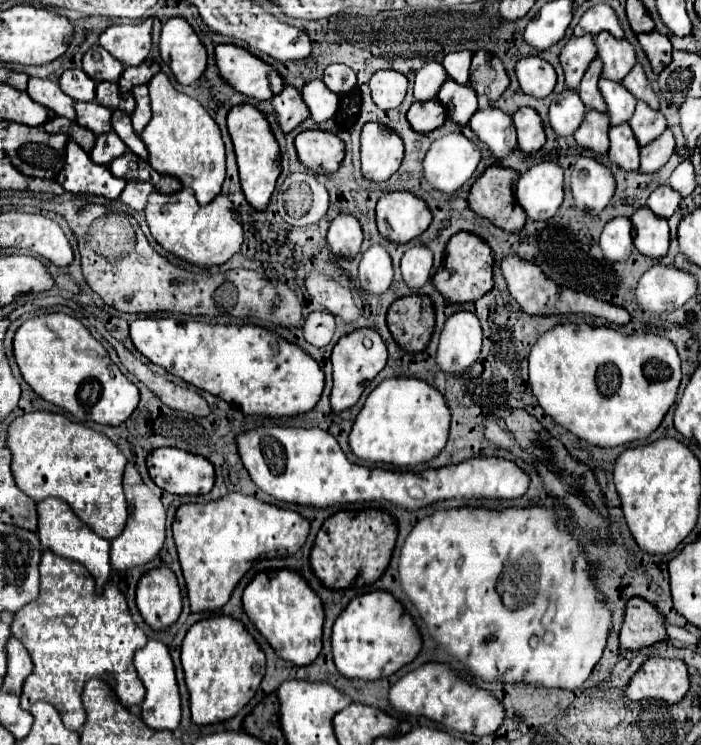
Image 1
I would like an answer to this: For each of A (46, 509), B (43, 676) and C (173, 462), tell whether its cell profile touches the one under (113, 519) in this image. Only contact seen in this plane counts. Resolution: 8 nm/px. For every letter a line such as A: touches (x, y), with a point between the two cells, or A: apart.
A: touches (76, 515)
B: apart
C: apart

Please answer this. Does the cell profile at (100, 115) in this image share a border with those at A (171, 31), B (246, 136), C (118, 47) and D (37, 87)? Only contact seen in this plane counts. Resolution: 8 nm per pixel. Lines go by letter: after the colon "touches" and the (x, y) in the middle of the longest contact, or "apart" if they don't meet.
A: apart
B: apart
C: apart
D: touches (75, 111)

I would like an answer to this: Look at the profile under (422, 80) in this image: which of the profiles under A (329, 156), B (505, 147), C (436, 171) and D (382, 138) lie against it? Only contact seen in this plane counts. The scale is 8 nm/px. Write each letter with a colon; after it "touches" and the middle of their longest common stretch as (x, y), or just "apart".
A: apart
B: apart
C: apart
D: apart

